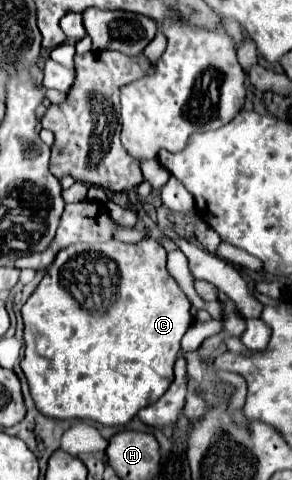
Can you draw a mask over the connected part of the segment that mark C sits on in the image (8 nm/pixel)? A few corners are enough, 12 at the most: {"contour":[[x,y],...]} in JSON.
{"contour":[[153,238],[57,254],[21,308],[37,410],[127,424],[187,296]]}

